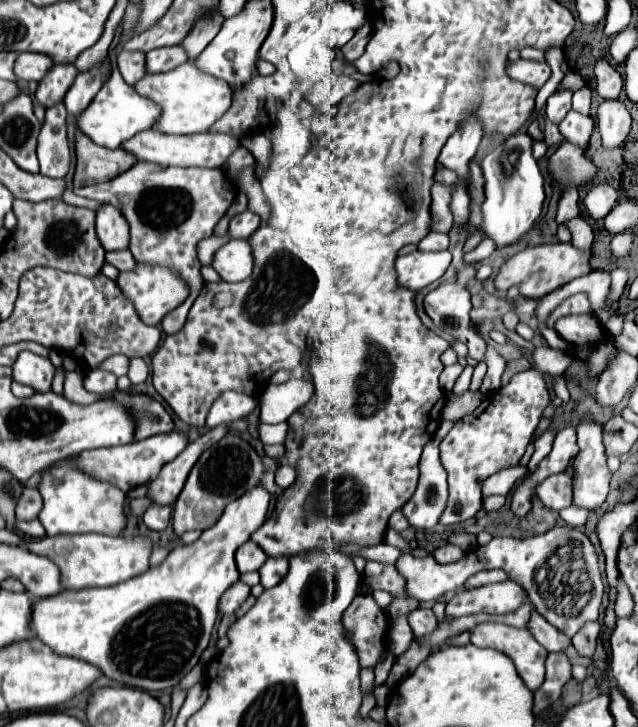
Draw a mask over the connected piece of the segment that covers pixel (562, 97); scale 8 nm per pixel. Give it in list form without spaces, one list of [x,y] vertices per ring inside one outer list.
[[[558,91],[558,93],[550,95],[548,103],[546,103],[546,117],[558,125],[570,111],[570,103],[572,103],[570,91]]]

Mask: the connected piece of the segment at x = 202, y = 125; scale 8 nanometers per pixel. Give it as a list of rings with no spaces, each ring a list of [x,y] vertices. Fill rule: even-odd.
[[[188,59],[180,67],[166,73],[146,73],[144,79],[134,83],[134,89],[146,99],[152,99],[160,107],[160,117],[154,129],[168,135],[192,135],[204,133],[210,125],[228,111],[232,103],[232,89],[224,79],[200,71],[194,59]]]

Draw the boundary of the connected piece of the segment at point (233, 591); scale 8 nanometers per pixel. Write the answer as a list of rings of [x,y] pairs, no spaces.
[[[236,581],[232,587],[228,587],[226,591],[224,591],[224,595],[220,597],[220,613],[222,615],[226,615],[226,613],[234,613],[238,607],[240,607],[240,603],[244,603],[246,601],[246,597],[250,595],[250,587],[246,585],[246,583],[242,583],[242,581]]]

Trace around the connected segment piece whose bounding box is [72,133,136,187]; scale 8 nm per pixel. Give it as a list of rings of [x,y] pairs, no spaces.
[[[76,133],[76,171],[74,171],[74,187],[94,185],[100,181],[108,181],[122,171],[130,169],[136,161],[134,155],[124,149],[106,149],[90,141],[86,135]]]

